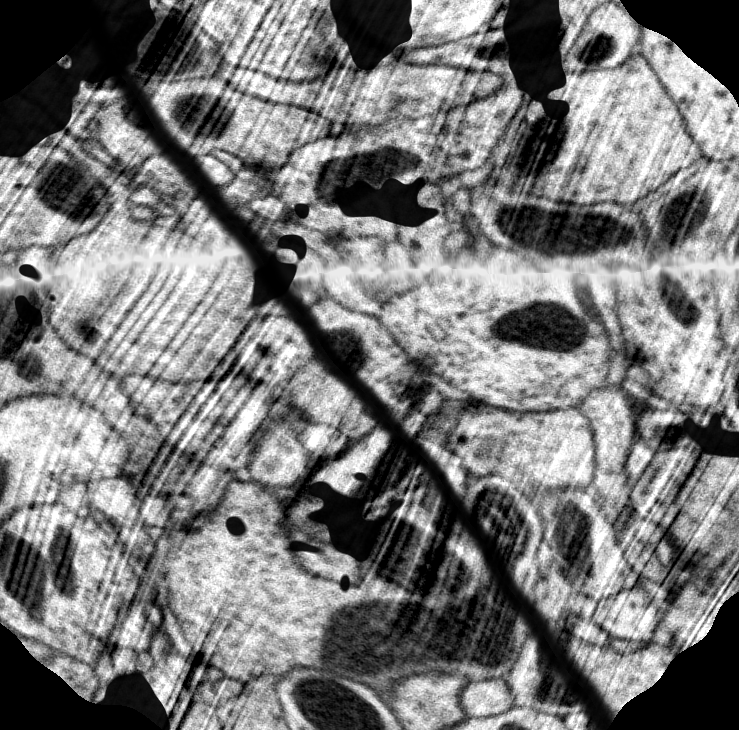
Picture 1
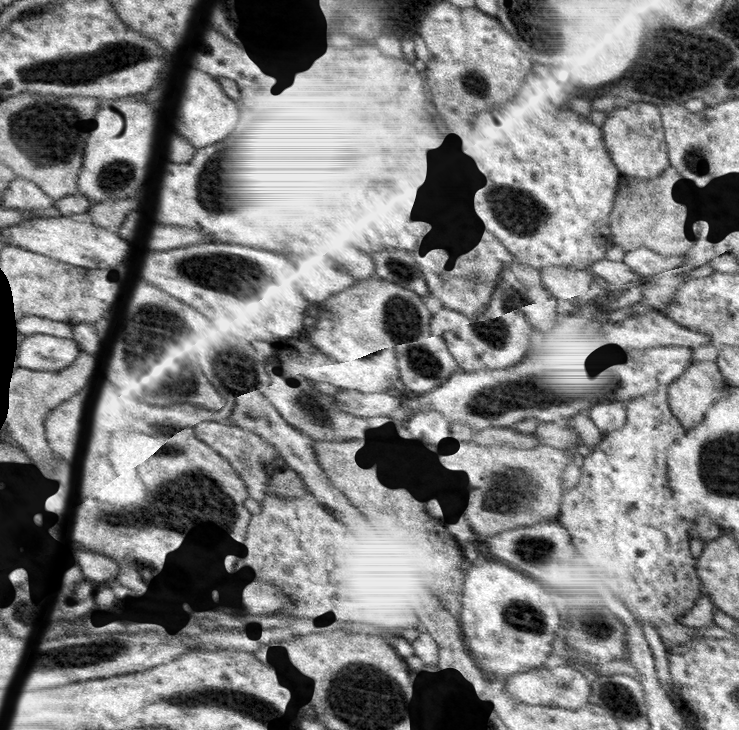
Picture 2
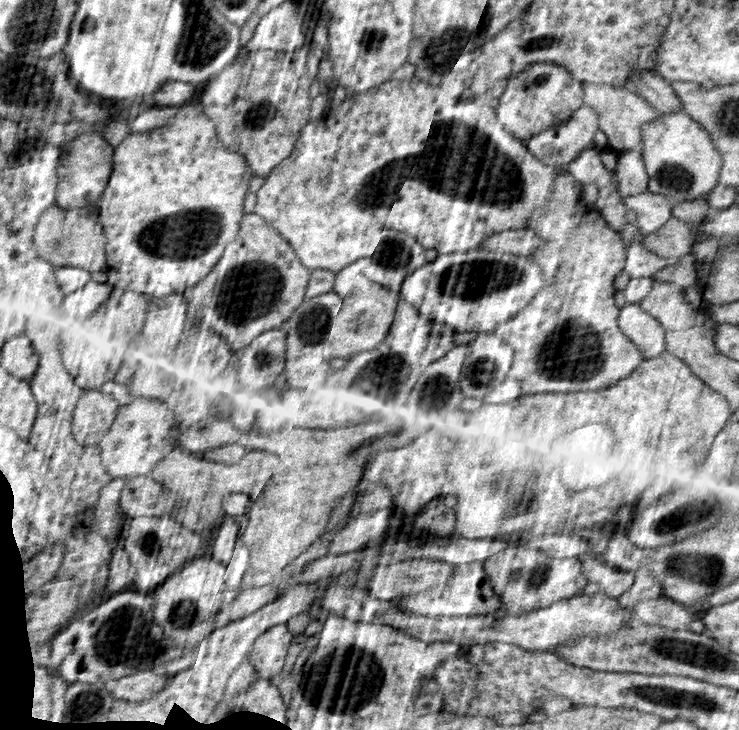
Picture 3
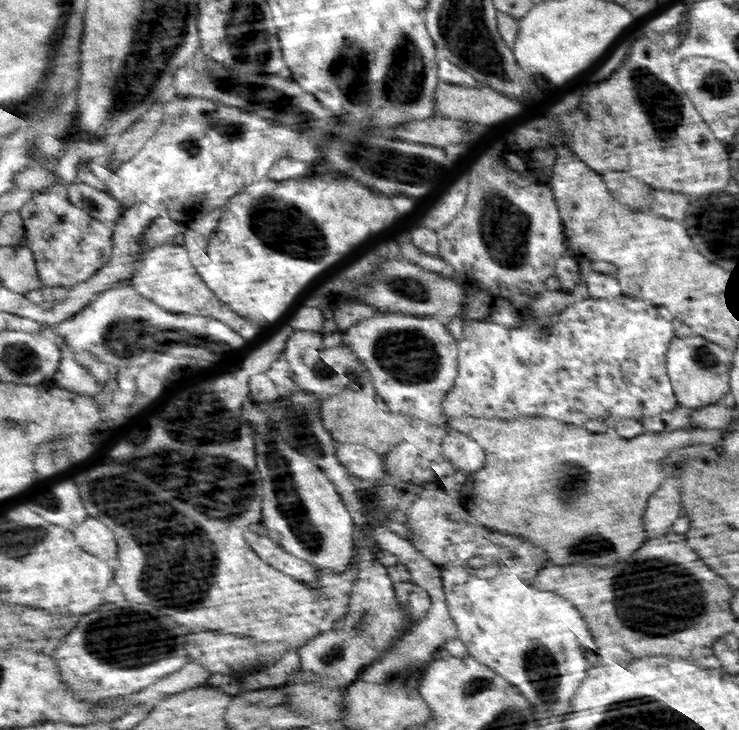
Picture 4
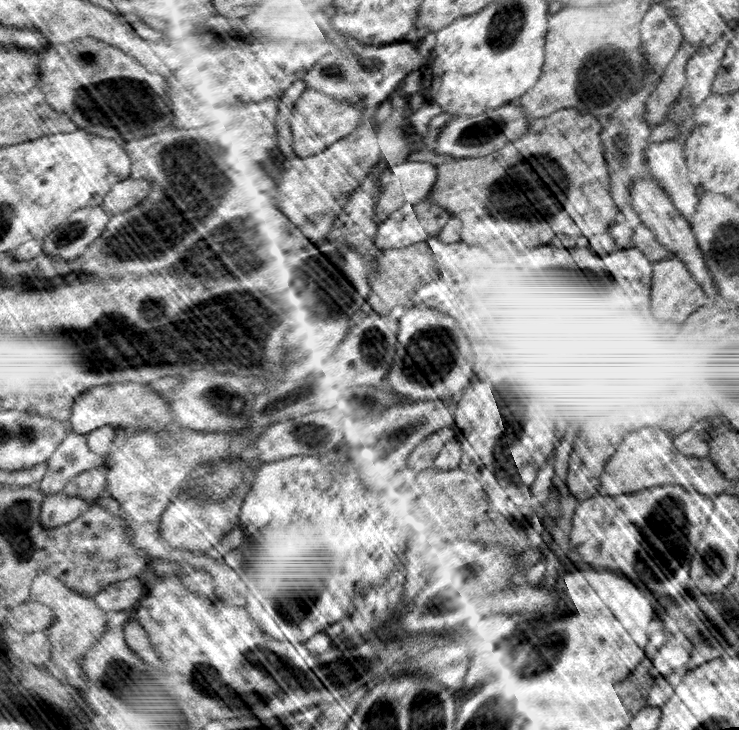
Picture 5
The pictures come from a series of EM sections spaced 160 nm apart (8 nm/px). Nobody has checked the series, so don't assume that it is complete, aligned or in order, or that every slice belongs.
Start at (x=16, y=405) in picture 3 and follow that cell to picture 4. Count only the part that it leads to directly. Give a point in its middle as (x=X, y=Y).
(x=698, y=371)

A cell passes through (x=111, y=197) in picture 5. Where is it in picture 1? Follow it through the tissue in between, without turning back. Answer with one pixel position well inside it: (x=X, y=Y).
(x=491, y=698)

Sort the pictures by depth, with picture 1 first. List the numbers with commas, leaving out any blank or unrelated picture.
1, 4, 5, 2, 3

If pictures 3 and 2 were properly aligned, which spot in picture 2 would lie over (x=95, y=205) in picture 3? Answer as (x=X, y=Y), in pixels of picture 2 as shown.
(x=629, y=189)

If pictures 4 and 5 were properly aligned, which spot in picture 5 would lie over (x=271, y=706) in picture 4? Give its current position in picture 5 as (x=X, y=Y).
(x=263, y=19)

